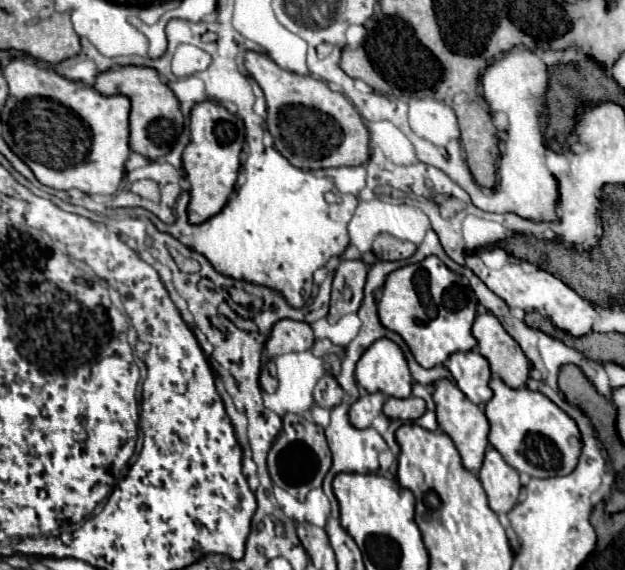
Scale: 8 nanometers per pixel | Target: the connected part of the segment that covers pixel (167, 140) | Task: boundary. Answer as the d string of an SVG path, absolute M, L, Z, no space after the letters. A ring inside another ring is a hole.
M117 67L109 69L97 75L95 91L101 95L125 95L131 101L131 113L129 113L129 147L131 151L151 159L159 161L163 159L177 137L183 131L183 115L179 111L179 101L175 99L173 91L159 79L155 69L149 67Z

